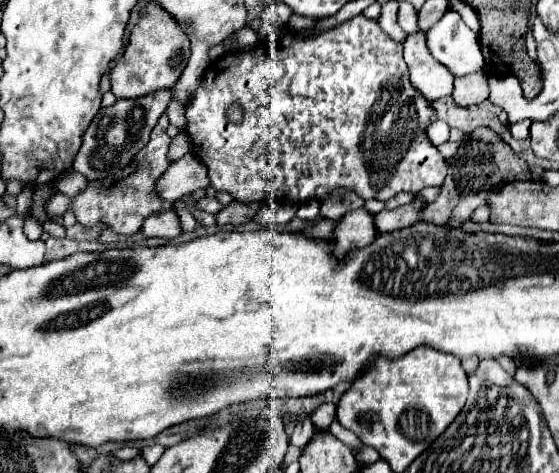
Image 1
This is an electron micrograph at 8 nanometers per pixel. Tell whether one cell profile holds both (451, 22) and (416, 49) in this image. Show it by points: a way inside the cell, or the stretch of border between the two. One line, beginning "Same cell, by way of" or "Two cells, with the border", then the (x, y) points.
Two cells, with the border (425, 32), (430, 53), (445, 68), (448, 68), (448, 71), (455, 75), (455, 77)

